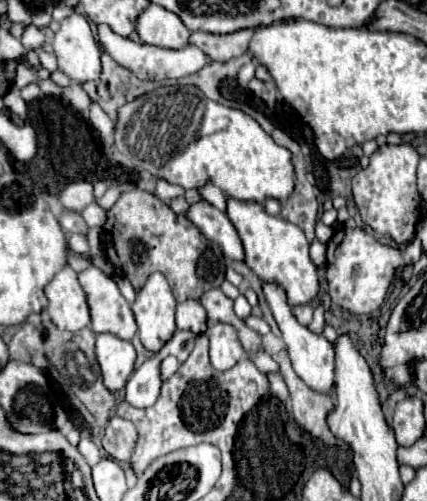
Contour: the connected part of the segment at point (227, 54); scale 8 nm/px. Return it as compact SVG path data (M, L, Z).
M244 28L230 34L210 34L210 32L192 32L188 44L198 46L210 60L228 62L248 52L250 38L258 28Z

